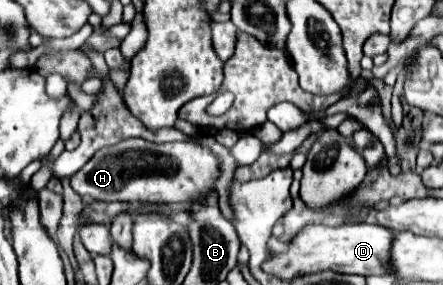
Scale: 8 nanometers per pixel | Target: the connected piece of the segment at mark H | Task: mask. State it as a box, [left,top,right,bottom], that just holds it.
[72,139,220,205]

